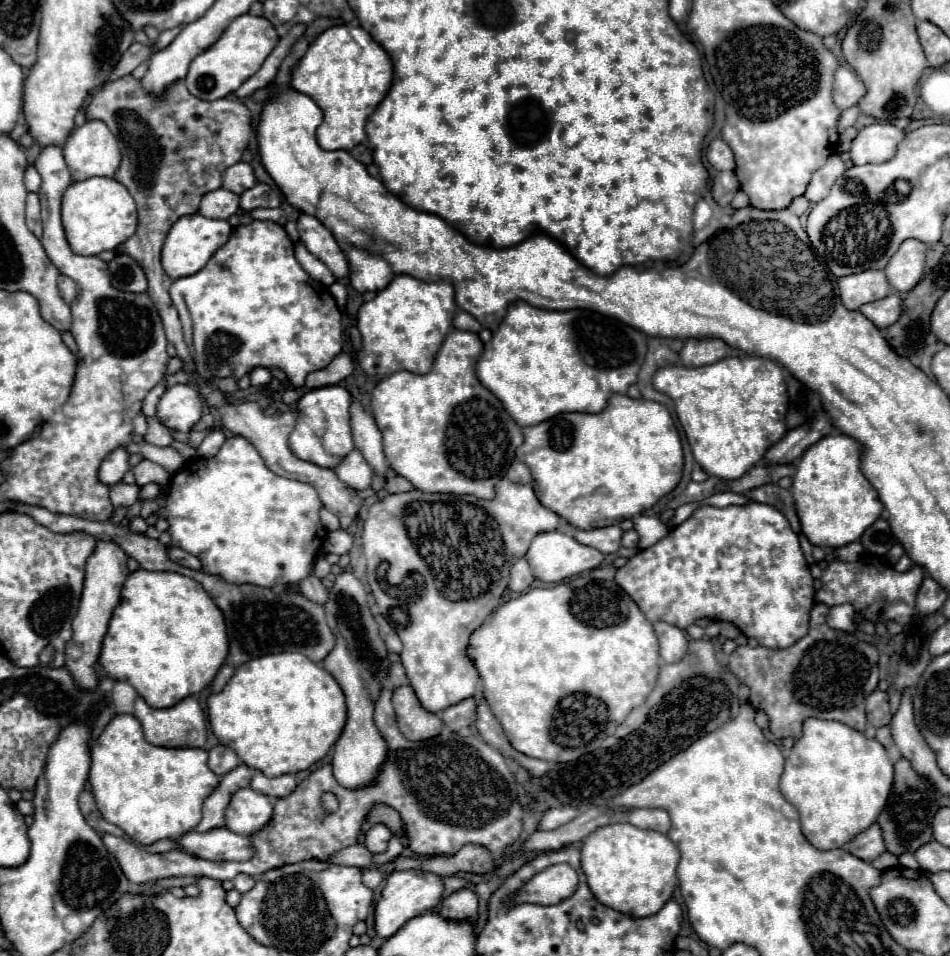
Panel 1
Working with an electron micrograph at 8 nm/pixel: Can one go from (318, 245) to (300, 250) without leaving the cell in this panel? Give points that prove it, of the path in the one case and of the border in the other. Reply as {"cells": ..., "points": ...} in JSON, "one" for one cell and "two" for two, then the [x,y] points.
{"cells":"two","points":[[300,242],[306,246],[306,249],[312,255],[315,255],[326,264],[326,267],[334,274],[337,280]]}

